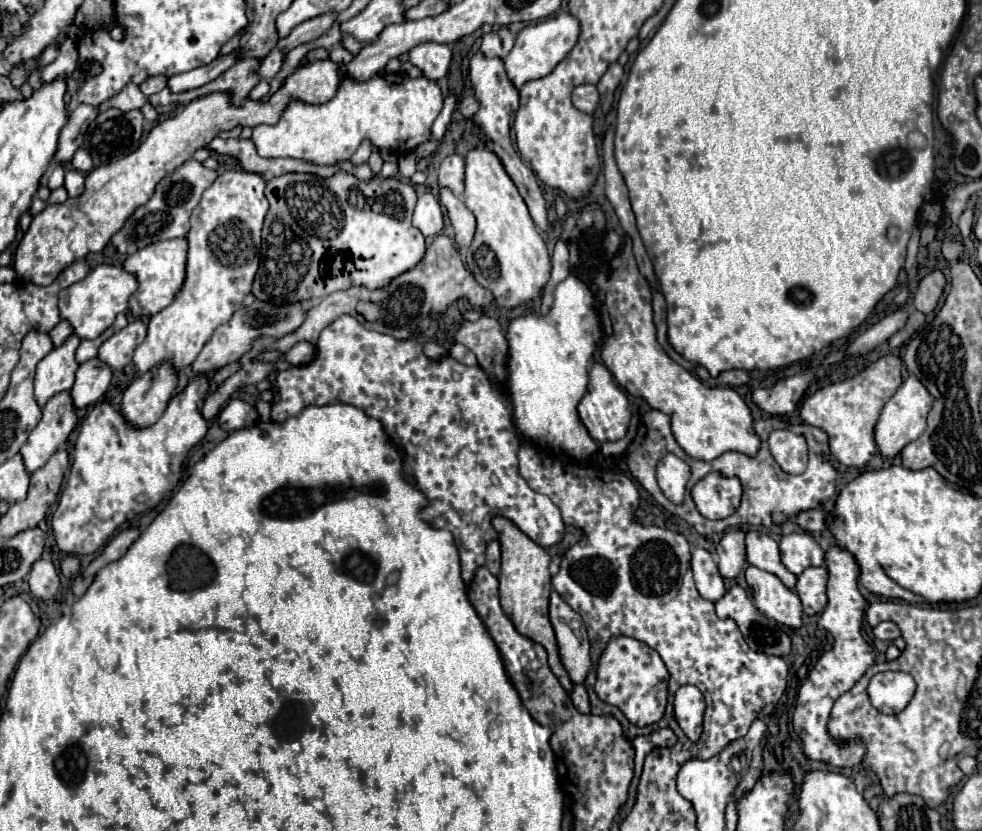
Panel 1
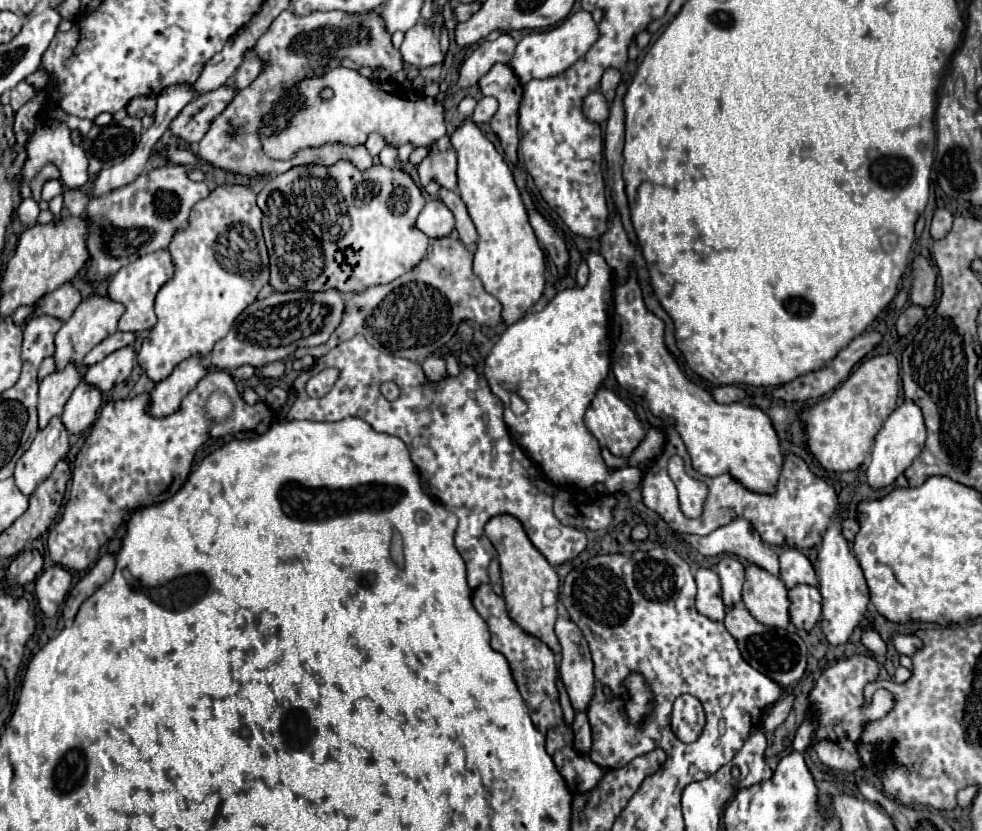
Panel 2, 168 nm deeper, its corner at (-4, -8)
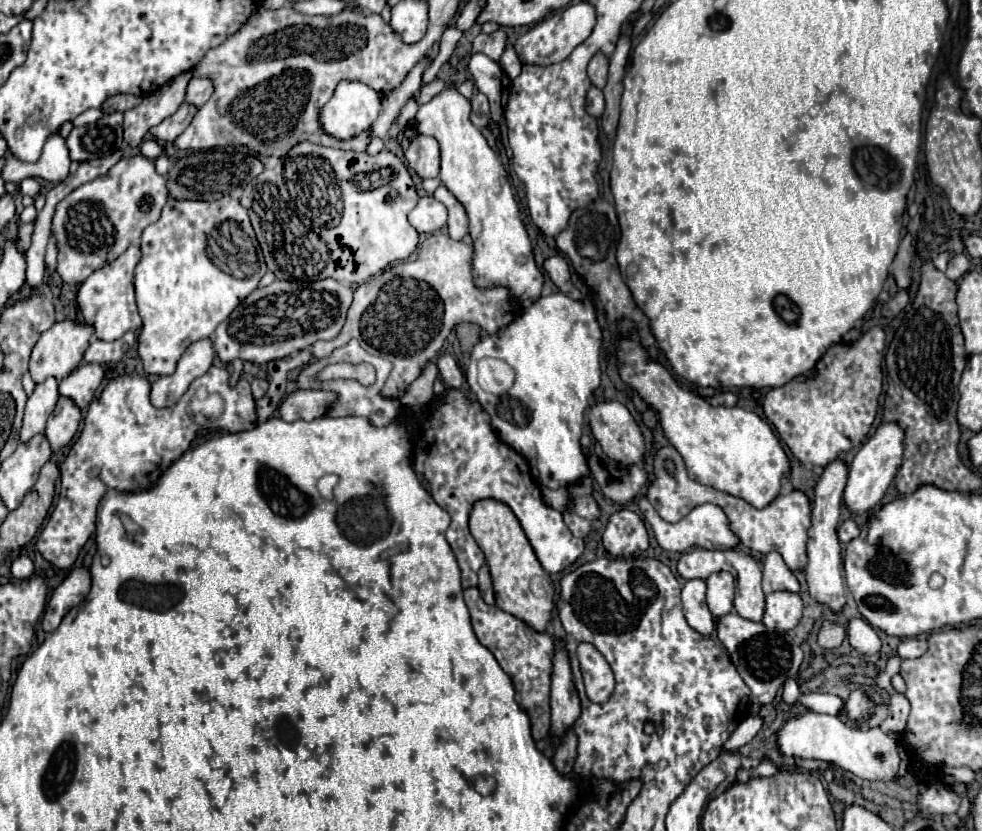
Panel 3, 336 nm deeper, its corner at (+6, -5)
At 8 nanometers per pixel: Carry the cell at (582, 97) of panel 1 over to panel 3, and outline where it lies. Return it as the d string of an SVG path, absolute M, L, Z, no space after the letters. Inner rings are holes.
M591 88L587 92L587 104L585 104L585 110L593 116L593 118L599 118L603 114L603 108L605 108L605 102L603 102L603 94L599 88Z

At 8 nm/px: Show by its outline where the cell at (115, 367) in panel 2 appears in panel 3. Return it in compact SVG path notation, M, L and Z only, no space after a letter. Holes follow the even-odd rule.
M81 364L59 382L59 394L73 398L79 408L85 408L93 400L95 390L101 386L103 376L105 370L101 364Z

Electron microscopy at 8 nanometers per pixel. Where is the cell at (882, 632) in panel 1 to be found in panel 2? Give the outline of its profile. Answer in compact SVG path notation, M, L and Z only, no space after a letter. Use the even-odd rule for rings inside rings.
M905 635L905 637L893 637L893 645L899 653L907 655L907 657L913 657L919 649L921 649L921 639L915 637L915 635Z

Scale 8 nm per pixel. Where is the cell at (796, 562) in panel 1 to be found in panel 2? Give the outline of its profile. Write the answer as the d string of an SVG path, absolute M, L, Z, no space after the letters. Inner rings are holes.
M785 549L779 555L779 563L781 563L779 577L787 589L791 589L799 583L803 583L803 585L817 585L819 583L809 559L799 549Z

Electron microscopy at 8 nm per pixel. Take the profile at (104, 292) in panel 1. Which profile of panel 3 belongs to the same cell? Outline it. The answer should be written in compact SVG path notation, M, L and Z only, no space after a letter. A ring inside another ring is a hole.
M61 320L57 324L53 324L47 332L41 334L39 342L33 348L31 362L29 362L29 372L31 372L33 380L43 382L49 376L55 376L57 380L65 378L83 360L83 352L87 350L89 340L93 336L95 336L93 326L85 324L85 320Z

